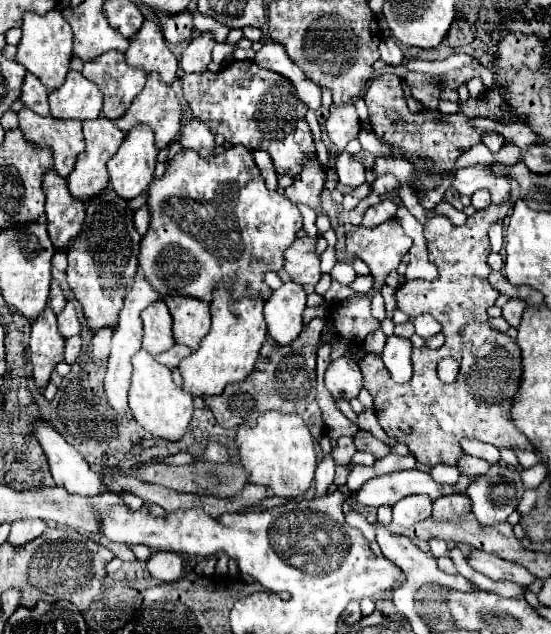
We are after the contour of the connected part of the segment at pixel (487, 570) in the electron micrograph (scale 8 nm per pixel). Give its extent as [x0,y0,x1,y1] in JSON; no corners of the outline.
[468,548,534,586]

